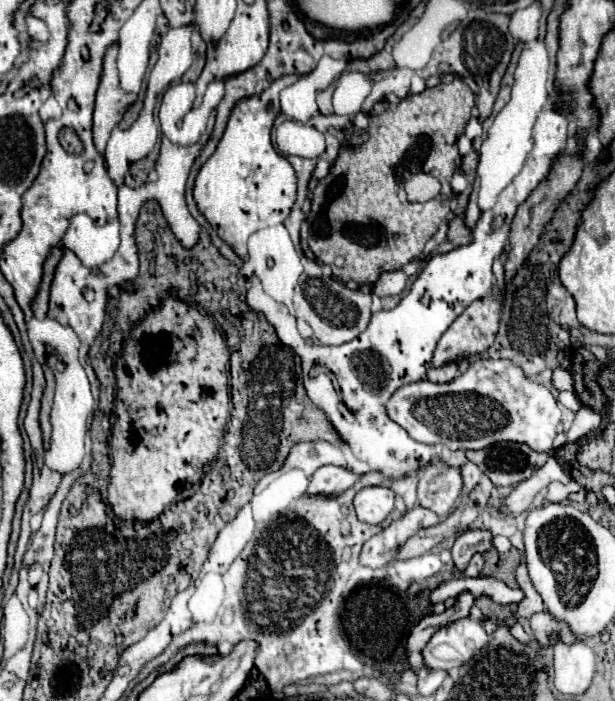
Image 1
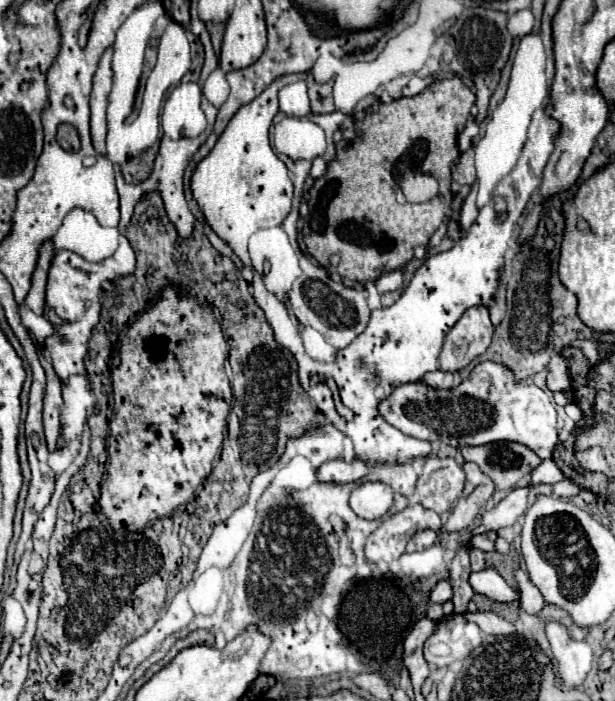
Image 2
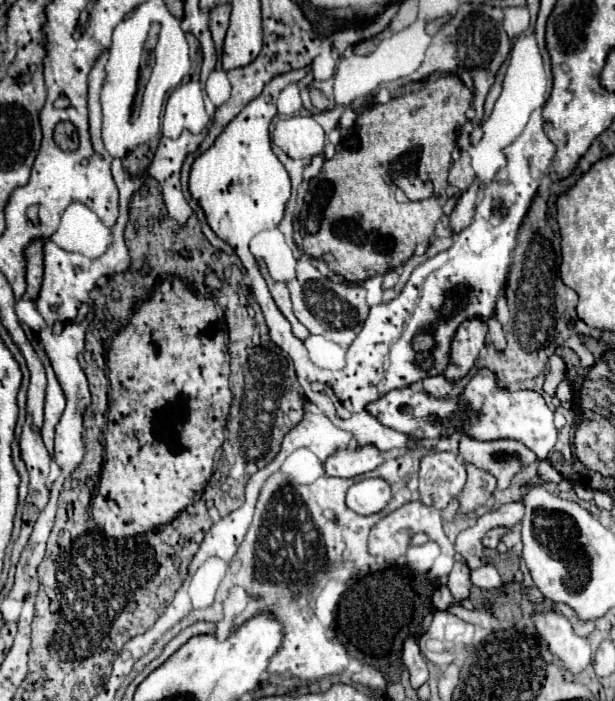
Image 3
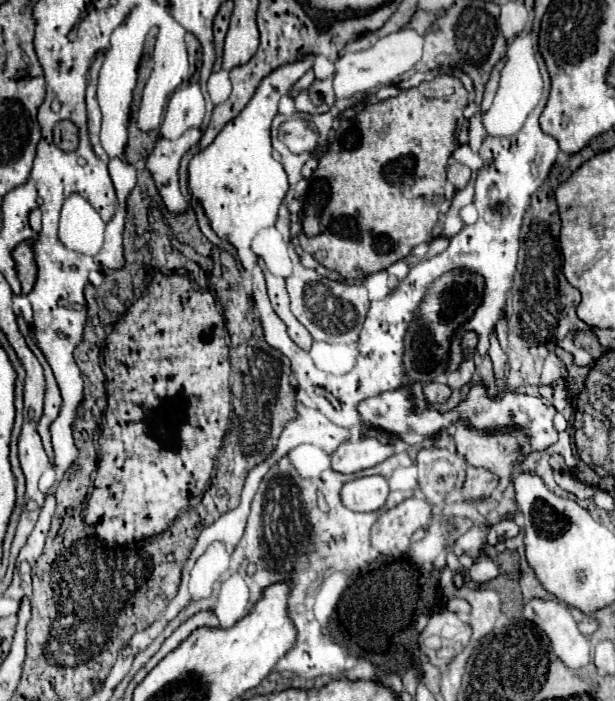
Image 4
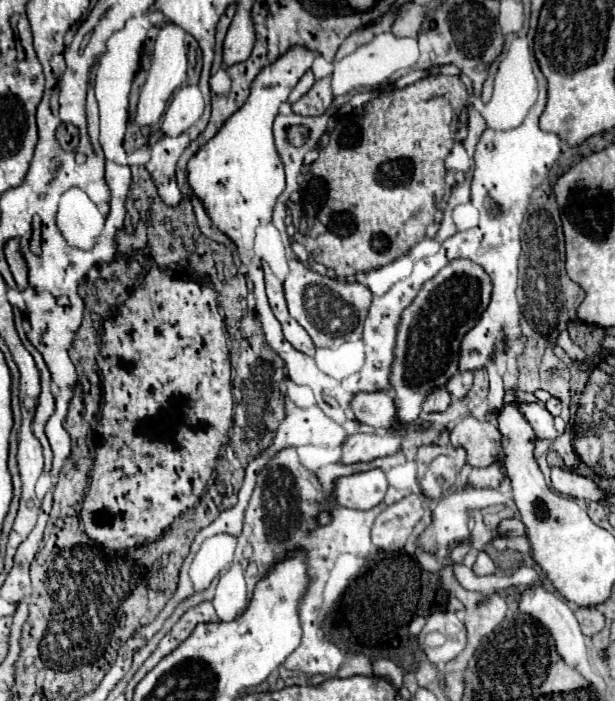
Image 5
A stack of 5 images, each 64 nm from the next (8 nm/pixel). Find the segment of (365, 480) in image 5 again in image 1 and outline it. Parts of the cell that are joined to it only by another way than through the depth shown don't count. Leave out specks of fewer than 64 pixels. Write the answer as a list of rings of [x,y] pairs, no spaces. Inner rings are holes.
[[[370,486],[354,498],[356,514],[366,524],[380,524],[394,510],[394,492],[384,486]]]

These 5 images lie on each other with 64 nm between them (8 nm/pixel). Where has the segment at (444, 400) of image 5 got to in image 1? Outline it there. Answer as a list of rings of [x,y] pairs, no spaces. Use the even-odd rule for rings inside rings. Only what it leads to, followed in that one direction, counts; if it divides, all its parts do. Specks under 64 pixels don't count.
[[[448,362],[440,368],[430,368],[428,370],[428,380],[432,380],[432,382],[450,382],[450,380],[456,378],[456,374],[458,374],[458,364]]]

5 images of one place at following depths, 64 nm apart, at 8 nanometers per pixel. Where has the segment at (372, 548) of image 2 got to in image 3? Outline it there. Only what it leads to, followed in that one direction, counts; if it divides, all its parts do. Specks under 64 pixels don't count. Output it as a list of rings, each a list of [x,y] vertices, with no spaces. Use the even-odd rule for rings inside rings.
[[[414,500],[414,502],[408,502],[404,504],[402,508],[390,512],[388,516],[384,516],[370,532],[370,538],[368,538],[368,552],[372,556],[382,556],[384,560],[398,560],[402,554],[406,554],[406,548],[410,544],[410,538],[418,532],[426,532],[430,536],[430,540],[436,540],[440,546],[442,546],[442,552],[448,554],[448,556],[454,556],[454,546],[452,542],[448,542],[444,530],[442,530],[442,518],[440,518],[440,512],[436,508],[430,508],[430,506],[424,506],[420,500]]]

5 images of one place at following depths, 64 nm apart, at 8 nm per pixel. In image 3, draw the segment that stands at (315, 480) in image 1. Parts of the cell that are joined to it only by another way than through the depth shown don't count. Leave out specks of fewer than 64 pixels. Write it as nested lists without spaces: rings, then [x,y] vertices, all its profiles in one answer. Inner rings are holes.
[[[374,446],[340,450],[324,462],[324,472],[326,476],[336,476],[336,478],[356,478],[380,466],[382,460],[384,460],[382,452]]]

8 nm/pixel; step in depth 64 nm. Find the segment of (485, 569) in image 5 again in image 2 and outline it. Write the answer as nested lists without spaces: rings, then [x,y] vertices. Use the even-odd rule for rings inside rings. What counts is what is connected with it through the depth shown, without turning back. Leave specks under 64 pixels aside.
[[[488,568],[488,570],[480,570],[480,572],[472,572],[470,578],[468,578],[470,586],[474,588],[474,592],[478,594],[484,594],[496,602],[514,602],[514,600],[520,600],[520,592],[510,588],[504,578]]]

